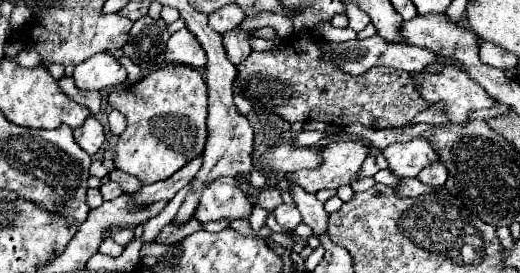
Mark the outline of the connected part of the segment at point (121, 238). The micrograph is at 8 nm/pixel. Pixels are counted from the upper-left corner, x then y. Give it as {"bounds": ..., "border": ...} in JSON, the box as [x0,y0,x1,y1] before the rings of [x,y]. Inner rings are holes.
{"bounds":[110,228,134,248],"border":[[[126,228],[115,231],[110,234],[110,237],[112,237],[116,243],[125,248],[134,238],[134,230],[132,228]]]}

